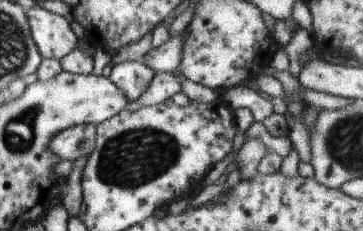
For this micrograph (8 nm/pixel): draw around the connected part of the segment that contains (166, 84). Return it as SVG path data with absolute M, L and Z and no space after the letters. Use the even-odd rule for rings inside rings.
M156 73L147 91L135 102L128 104L129 111L138 110L144 106L152 106L169 100L182 90L178 78L170 73Z

